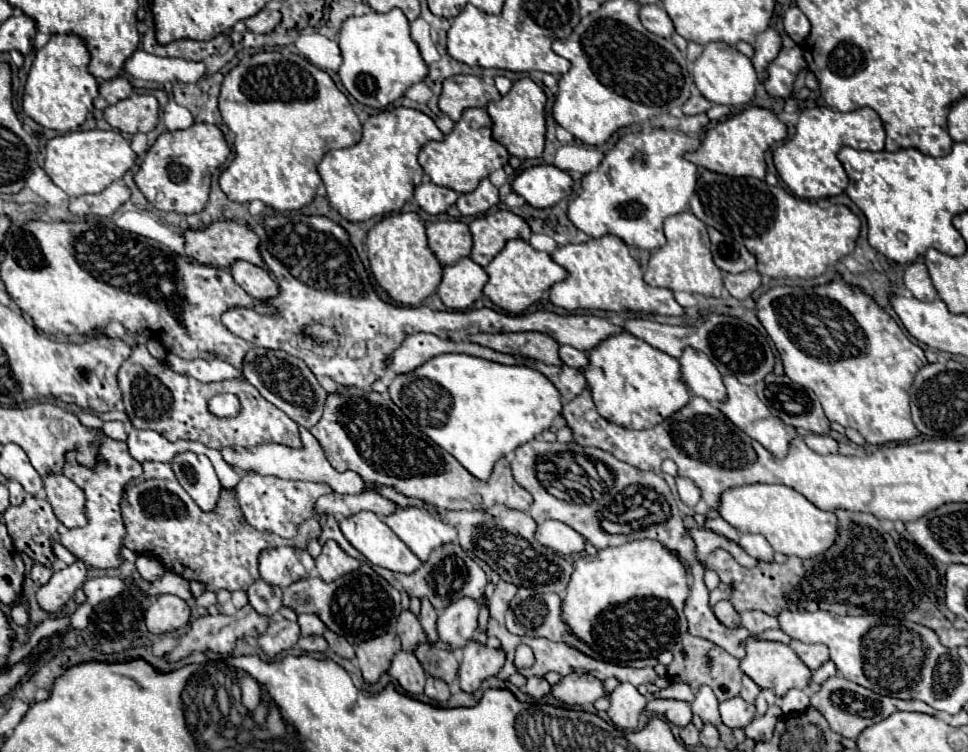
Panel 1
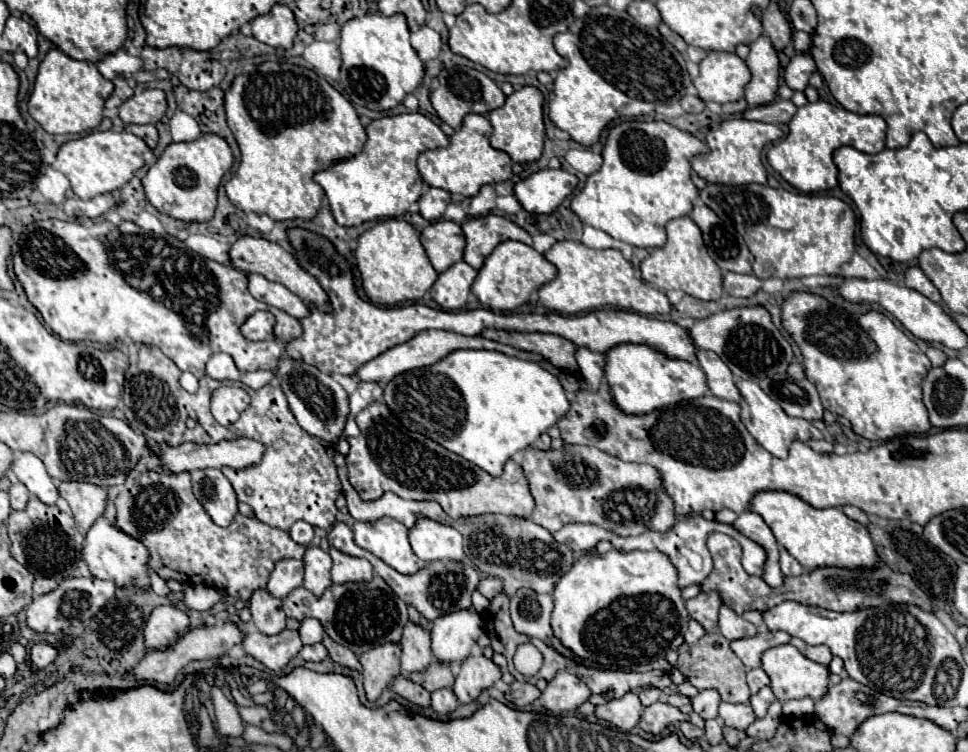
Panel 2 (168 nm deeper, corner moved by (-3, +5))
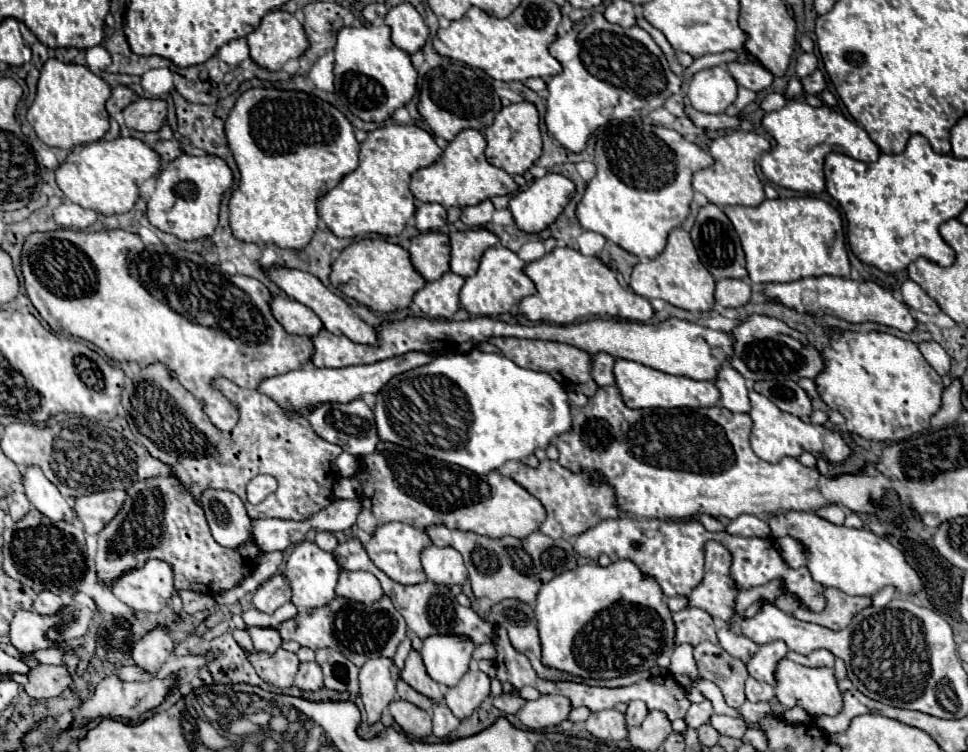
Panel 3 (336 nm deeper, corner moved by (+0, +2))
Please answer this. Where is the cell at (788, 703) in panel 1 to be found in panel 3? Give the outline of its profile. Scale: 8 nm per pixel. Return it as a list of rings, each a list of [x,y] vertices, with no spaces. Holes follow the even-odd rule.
[[[793,706],[793,708],[787,708],[783,714],[781,714],[787,722],[791,724],[809,724],[813,718],[801,708],[801,706]]]

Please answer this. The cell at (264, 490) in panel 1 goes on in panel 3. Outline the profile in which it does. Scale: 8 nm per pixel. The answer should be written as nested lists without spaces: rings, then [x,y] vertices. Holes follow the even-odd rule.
[[[153,362],[141,368],[133,378],[133,386],[125,386],[121,394],[121,404],[127,412],[125,420],[135,440],[141,442],[151,456],[171,464],[173,476],[177,476],[197,500],[205,488],[231,490],[243,500],[251,518],[311,520],[319,510],[327,508],[333,500],[333,486],[341,478],[335,468],[335,458],[343,450],[321,440],[303,414],[279,406],[273,398],[257,390],[239,388],[227,378],[215,378],[211,386],[239,406],[239,422],[229,432],[215,430],[203,410],[203,402],[179,384],[165,364]],[[257,474],[271,474],[279,488],[261,504],[253,506],[245,498],[245,486]]]

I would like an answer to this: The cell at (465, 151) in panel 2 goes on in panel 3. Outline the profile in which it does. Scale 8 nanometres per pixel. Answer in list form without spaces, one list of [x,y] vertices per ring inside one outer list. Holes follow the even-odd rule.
[[[467,128],[461,130],[453,142],[443,150],[443,154],[427,168],[419,168],[411,176],[411,192],[419,202],[437,202],[445,208],[449,206],[473,206],[479,204],[481,200],[493,198],[493,196],[503,196],[509,194],[517,188],[515,180],[501,168],[493,166],[485,158],[485,146],[487,140],[479,130]]]

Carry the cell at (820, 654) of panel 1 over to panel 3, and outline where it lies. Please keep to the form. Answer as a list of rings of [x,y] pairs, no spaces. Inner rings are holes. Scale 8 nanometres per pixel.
[[[815,650],[807,656],[803,654],[797,654],[797,652],[787,652],[787,658],[797,662],[797,664],[803,664],[803,666],[827,666],[827,668],[833,668],[833,662],[835,662],[835,656],[829,652],[829,650]]]

